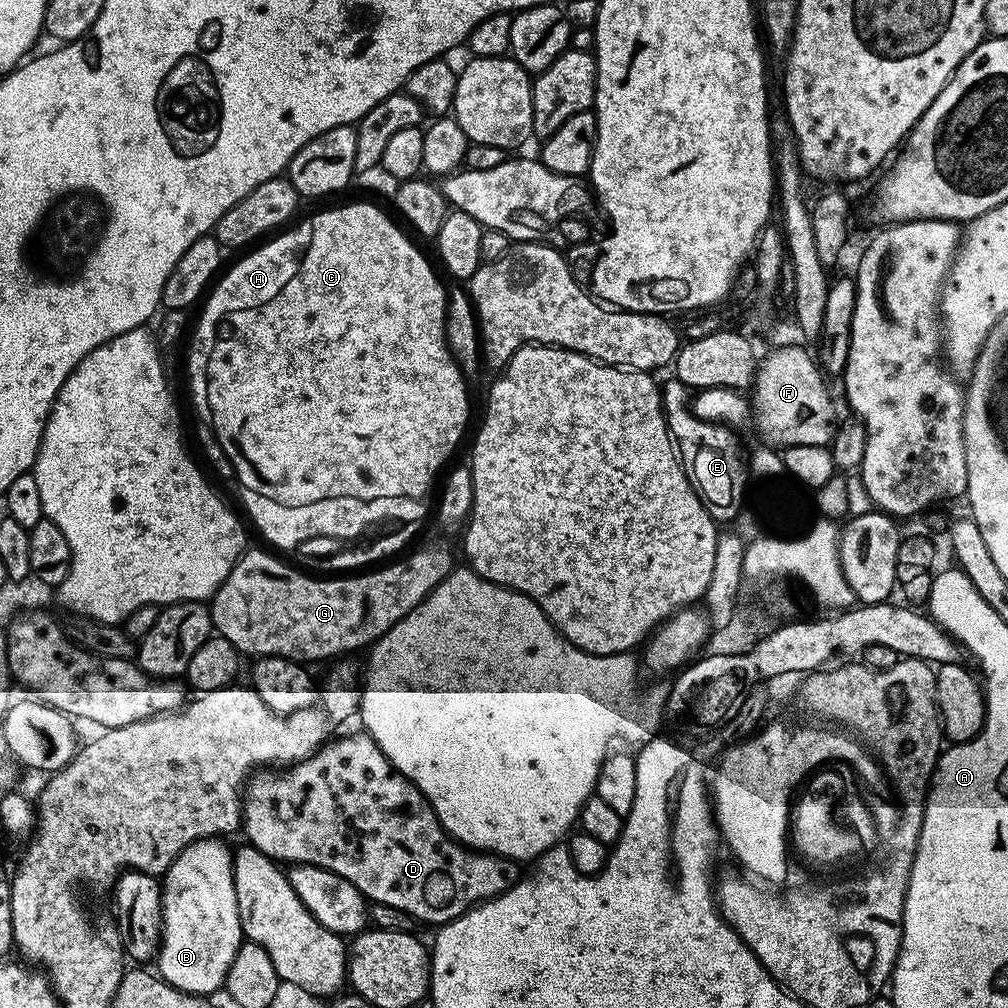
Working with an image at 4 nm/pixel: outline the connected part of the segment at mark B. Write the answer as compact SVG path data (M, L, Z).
M220 838L196 840L178 853L176 860L162 876L160 906L162 909L162 935L154 964L160 967L159 979L179 992L207 997L225 987L228 971L246 937L238 914L236 887L232 881L232 857Z

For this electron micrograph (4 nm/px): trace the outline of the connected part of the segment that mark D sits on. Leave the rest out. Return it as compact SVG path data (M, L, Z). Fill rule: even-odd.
M360 730L353 736L339 736L298 764L283 770L260 770L247 781L242 793L242 832L248 835L251 847L288 866L309 864L330 870L346 878L372 904L394 906L413 921L425 920L433 926L457 920L469 908L501 896L516 883L515 863L469 850L445 832L431 802L392 767L371 736Z

